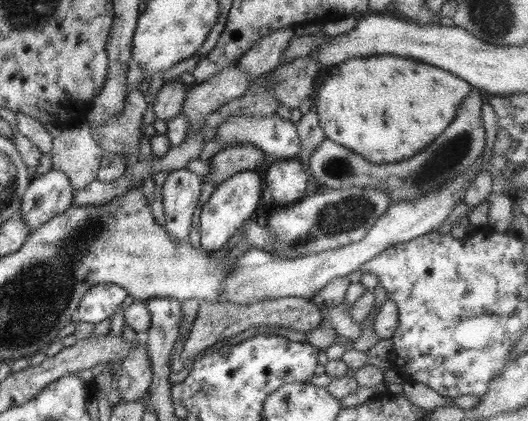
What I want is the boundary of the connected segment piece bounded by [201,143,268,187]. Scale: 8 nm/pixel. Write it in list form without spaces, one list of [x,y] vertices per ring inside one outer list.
[[[250,143],[236,144],[228,149],[223,149],[209,158],[211,171],[202,178],[201,184],[205,183],[204,179],[207,179],[211,180],[212,186],[218,187],[219,184],[238,172],[257,170],[257,167],[262,166],[264,162],[268,163],[263,160],[265,155],[260,148]]]

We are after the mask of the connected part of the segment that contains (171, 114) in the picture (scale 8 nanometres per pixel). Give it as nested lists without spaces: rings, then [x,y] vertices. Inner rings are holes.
[[[179,77],[166,81],[156,94],[156,101],[154,101],[156,118],[161,118],[166,122],[178,116],[181,113],[186,93],[187,88]]]

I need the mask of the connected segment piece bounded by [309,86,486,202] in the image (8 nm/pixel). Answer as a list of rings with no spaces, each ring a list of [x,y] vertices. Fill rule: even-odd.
[[[473,86],[444,134],[440,134],[420,154],[394,164],[374,164],[344,145],[324,139],[310,157],[310,172],[323,188],[379,188],[387,192],[392,202],[421,198],[446,184],[447,180],[460,176],[483,154],[486,131],[481,119],[482,103],[480,88]]]

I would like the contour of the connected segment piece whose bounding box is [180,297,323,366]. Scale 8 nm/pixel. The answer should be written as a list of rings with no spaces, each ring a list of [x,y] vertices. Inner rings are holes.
[[[286,297],[281,299],[261,300],[254,304],[236,304],[235,302],[210,302],[200,300],[200,308],[194,320],[192,329],[184,343],[180,359],[184,366],[190,364],[194,354],[204,353],[208,347],[219,340],[226,340],[244,330],[254,330],[259,326],[283,327],[298,332],[310,332],[322,323],[321,308],[311,299]]]

